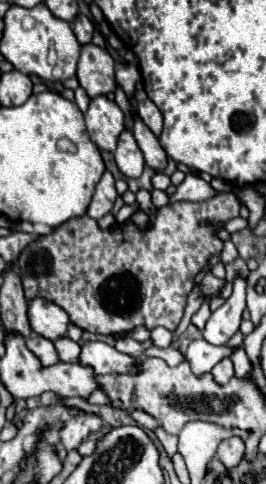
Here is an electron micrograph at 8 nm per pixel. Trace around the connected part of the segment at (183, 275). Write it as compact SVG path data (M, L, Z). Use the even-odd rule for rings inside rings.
M216 193L202 203L174 201L166 207L160 207L156 211L154 225L148 223L146 229L136 227L132 221L116 223L110 229L100 229L98 223L88 215L72 219L56 227L52 233L32 241L16 259L16 267L24 279L22 285L26 299L46 297L68 313L70 323L90 333L112 335L130 331L138 325L146 325L148 329L162 325L174 331L184 315L186 299L194 289L196 275L206 269L208 259L214 253L222 251L224 243L220 237L216 237L216 233L222 229L220 225L238 217L240 205L242 203L234 193Z

